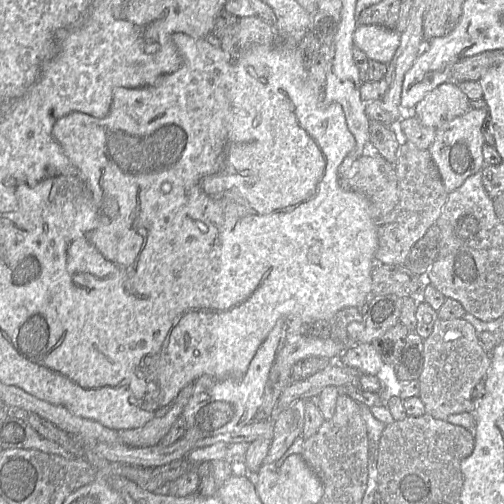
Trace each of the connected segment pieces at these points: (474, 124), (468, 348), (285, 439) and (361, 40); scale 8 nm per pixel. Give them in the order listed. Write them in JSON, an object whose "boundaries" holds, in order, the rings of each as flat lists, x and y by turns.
{"boundaries":[[[470,108,464,115,449,121,436,130,436,137,429,152,438,167,445,190,448,194,458,189,471,175,484,167,483,146,485,139,482,125,486,112]],[[438,318,432,333,424,339,423,348,424,365,419,377,419,397,425,405,425,412,444,421,452,414,468,412,472,391,484,379,491,364,491,355,481,347,474,326,463,318]],[[296,401,283,410,274,421,273,438,263,464,271,464,280,459,294,440,302,435,305,401]],[[359,24,354,33,354,45,369,58,390,63,400,45,401,33,380,25]]]}

